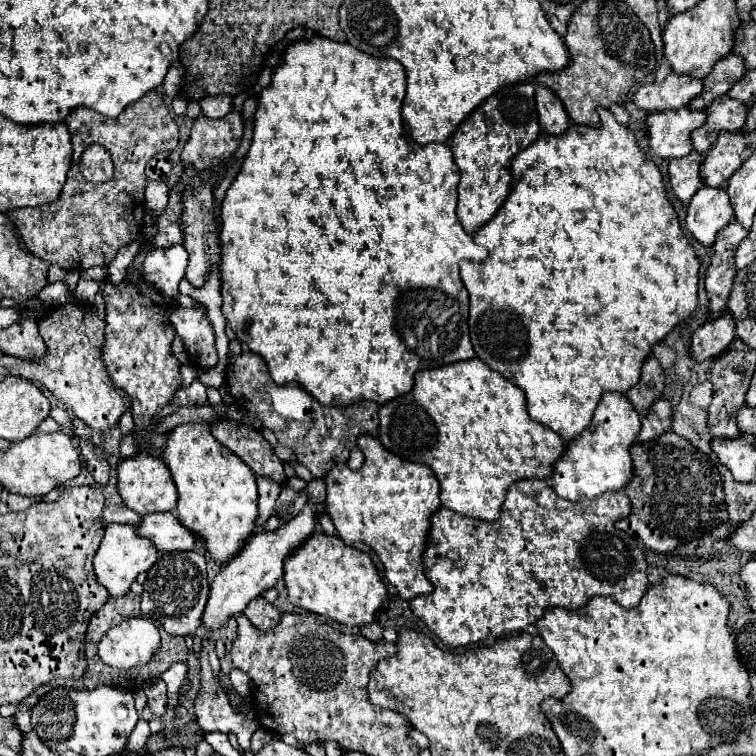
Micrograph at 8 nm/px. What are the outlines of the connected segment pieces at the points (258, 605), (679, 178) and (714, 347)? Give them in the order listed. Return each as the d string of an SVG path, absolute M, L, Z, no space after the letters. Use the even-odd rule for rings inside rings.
M261 596L255 598L253 602L249 602L249 606L243 612L247 614L247 618L251 620L251 624L255 628L265 630L265 632L273 630L277 626L277 622L281 620L281 612L273 604L265 602Z
M691 152L683 158L673 158L669 164L669 176L671 176L671 188L673 194L681 200L681 202L689 202L693 198L693 194L703 188L703 178L699 174L701 162L705 160L703 154L699 152Z
M729 312L721 318L705 322L699 330L695 330L691 338L691 354L697 362L705 362L709 358L717 358L735 338L735 320Z

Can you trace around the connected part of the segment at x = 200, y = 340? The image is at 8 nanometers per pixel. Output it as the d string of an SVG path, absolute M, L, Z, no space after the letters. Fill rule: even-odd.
M195 304L185 310L175 310L171 314L171 324L181 336L191 364L199 368L213 368L219 362L215 350L215 332L207 318L205 306Z

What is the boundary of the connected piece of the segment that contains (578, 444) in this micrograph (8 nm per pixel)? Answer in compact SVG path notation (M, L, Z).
M607 392L603 394L593 424L573 442L567 444L565 454L555 462L551 486L553 490L571 502L595 498L603 492L615 492L623 490L627 482L633 476L633 460L629 454L631 444L635 442L637 434L641 430L641 418L637 410L631 406L629 398L625 394Z

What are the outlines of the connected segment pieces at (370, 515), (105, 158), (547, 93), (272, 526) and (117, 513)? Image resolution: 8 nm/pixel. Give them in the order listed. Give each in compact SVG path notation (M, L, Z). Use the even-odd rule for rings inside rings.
M361 436L357 448L365 454L361 470L353 472L341 464L325 476L329 516L337 534L345 544L363 542L371 546L385 566L385 578L399 590L403 600L429 594L433 584L425 576L423 552L429 538L431 516L441 508L439 480L425 464L403 462L387 452L377 438Z
M89 146L85 150L85 154L81 156L79 162L79 170L81 174L89 180L89 182L107 182L113 176L113 162L111 162L111 154L103 148L103 146Z
M537 86L535 100L537 100L537 114L539 114L539 124L543 132L561 136L571 124L563 108L563 102L549 88L543 88L543 86Z
M283 486L281 494L275 502L275 510L273 510L271 518L263 524L263 528L265 530L277 530L281 524L295 518L295 514L299 514L303 510L305 502L307 502L307 492L295 492L289 486Z
M105 506L103 514L101 514L101 524L103 528L107 528L109 524L113 522L119 522L119 524L135 524L135 522L141 522L142 515L135 514L133 510L129 510L127 506Z

